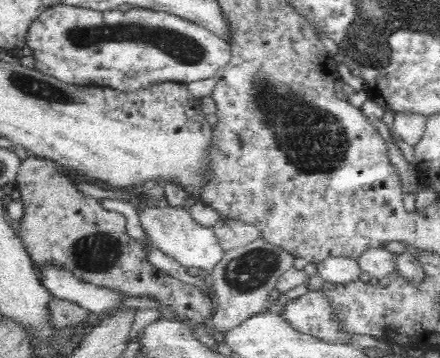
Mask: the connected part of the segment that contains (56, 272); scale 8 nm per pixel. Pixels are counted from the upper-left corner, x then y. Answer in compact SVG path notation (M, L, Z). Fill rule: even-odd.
M44 263L36 266L36 272L51 296L75 302L99 316L124 307L121 301L126 295L120 291L84 282L60 265Z

